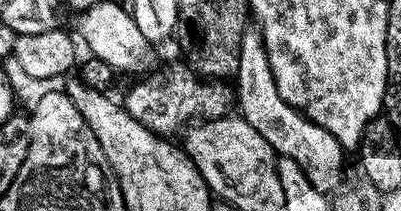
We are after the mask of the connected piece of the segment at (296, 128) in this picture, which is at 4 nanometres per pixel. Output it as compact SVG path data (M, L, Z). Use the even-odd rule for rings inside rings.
M248 29L241 40L239 70L233 79L233 89L237 95L238 113L250 126L257 128L261 136L265 136L276 155L297 160L307 179L319 190L335 192L340 189L344 181L343 145L333 136L329 136L325 128L313 124L305 115L281 100L281 92L277 92L275 87L273 72L269 68L269 60L258 29Z

